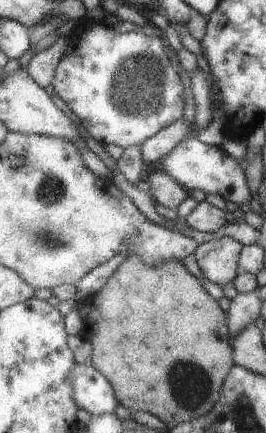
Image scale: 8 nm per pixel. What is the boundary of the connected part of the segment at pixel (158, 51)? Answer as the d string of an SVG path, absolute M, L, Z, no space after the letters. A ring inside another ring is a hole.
M80 18L80 25L76 24L67 37L67 47L56 67L52 84L56 95L80 119L94 139L127 148L141 144L183 117L184 83L176 72L174 61L168 58L164 39L135 31L119 34L103 21L82 21Z

